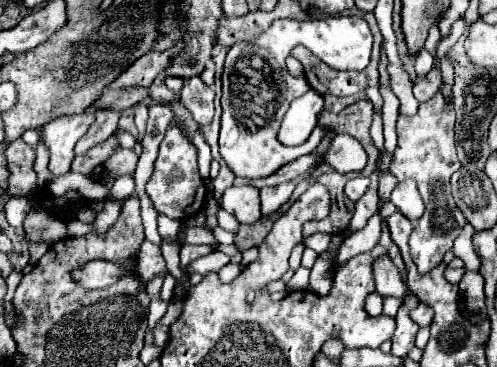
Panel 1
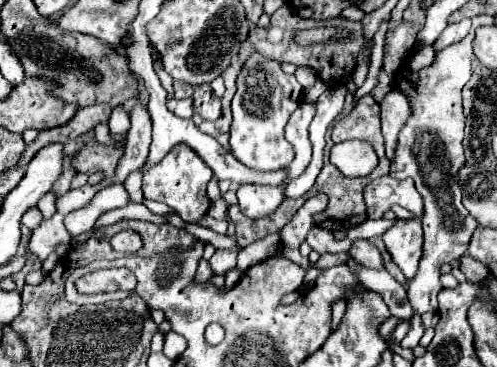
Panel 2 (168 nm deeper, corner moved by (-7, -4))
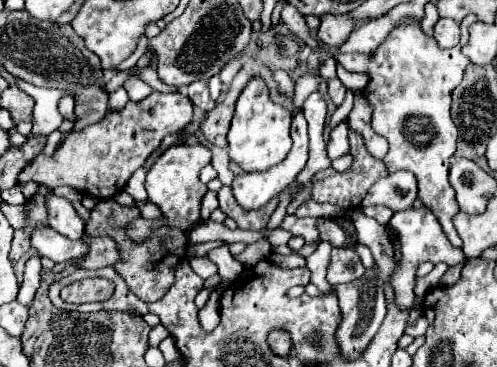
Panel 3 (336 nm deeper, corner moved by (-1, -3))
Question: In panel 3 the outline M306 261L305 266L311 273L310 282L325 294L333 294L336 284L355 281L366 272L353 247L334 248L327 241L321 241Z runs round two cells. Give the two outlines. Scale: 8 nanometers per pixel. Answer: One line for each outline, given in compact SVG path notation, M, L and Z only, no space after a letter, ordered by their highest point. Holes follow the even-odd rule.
M321 241L317 250L307 256L305 266L311 273L310 282L325 294L333 294L333 287L327 281L327 270L331 260L333 246L327 241Z
M332 248L327 270L327 281L334 288L336 284L349 283L360 278L366 269L354 248Z

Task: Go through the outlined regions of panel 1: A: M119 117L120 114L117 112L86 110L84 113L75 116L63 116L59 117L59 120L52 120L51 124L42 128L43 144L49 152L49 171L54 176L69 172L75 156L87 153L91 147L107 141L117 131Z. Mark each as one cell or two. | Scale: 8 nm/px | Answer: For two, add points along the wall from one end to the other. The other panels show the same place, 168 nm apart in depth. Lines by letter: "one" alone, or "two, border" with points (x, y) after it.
A: two, border (94, 112), (92, 122), (75, 143), (75, 155)

